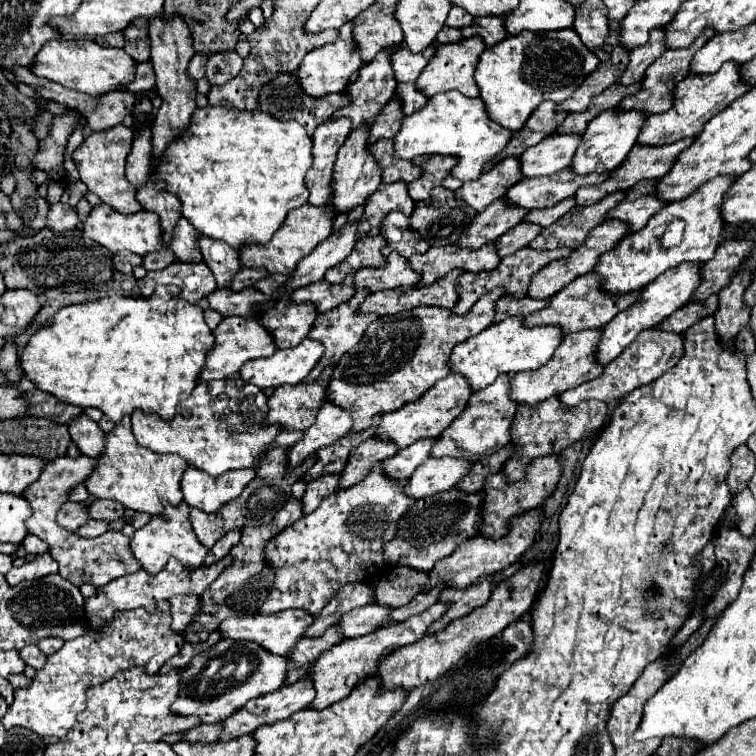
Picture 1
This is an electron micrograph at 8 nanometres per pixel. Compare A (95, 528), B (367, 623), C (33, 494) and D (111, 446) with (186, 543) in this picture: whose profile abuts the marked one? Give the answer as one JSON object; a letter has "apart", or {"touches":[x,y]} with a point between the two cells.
{"A":"apart","B":"apart","C":{"touches":[134,555]},"D":{"touches":[166,507]}}

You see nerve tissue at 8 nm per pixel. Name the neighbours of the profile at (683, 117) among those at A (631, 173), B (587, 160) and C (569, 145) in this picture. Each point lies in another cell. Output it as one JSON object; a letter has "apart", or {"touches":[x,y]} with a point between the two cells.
{"A":{"touches":[664,144]},"B":{"touches":[640,129]},"C":"apart"}

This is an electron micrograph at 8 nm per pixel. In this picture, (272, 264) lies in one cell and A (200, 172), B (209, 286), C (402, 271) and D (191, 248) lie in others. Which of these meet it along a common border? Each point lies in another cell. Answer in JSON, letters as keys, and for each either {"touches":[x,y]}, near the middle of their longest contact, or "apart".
{"A":{"touches":[276,229]},"B":"apart","C":"apart","D":"apart"}

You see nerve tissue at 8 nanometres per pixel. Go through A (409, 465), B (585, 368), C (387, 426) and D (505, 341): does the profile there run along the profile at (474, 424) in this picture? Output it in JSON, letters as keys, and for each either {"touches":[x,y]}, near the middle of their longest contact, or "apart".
{"A":{"touches":[431,447]},"B":{"touches":[508,392]},"C":{"touches":[455,416]},"D":{"touches":[493,382]}}

